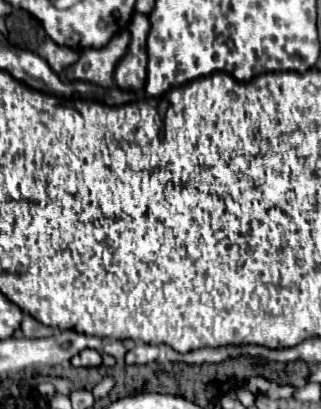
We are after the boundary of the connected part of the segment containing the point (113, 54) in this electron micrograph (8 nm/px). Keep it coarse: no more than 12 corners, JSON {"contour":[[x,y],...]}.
{"contour":[[120,31],[94,51],[82,51],[74,77],[114,87],[114,69],[130,43]]}

